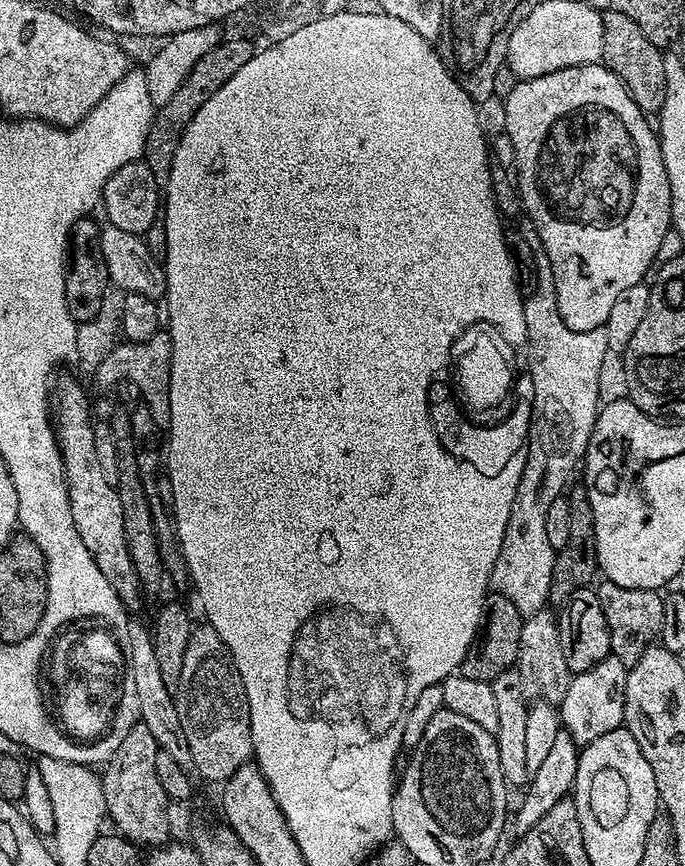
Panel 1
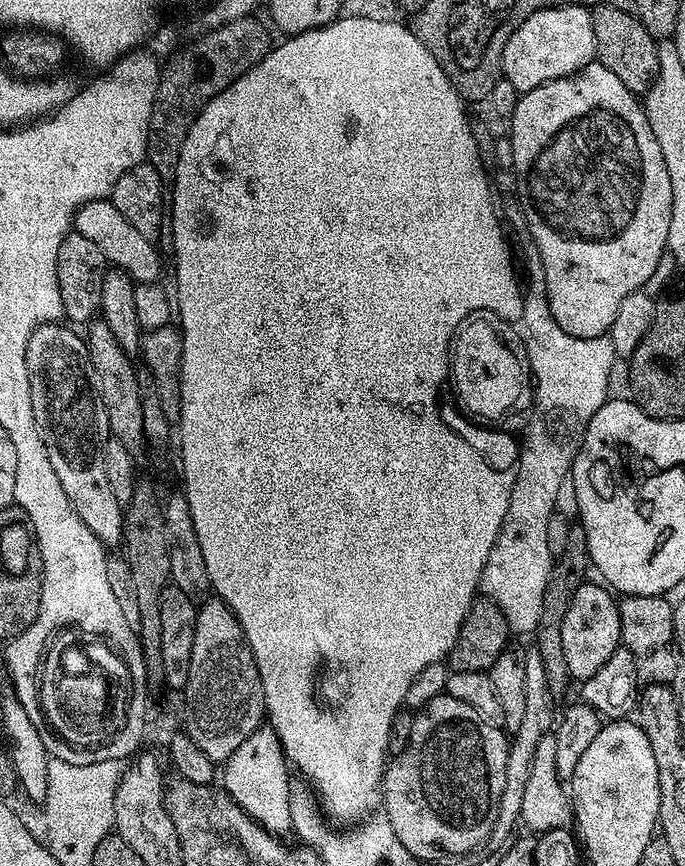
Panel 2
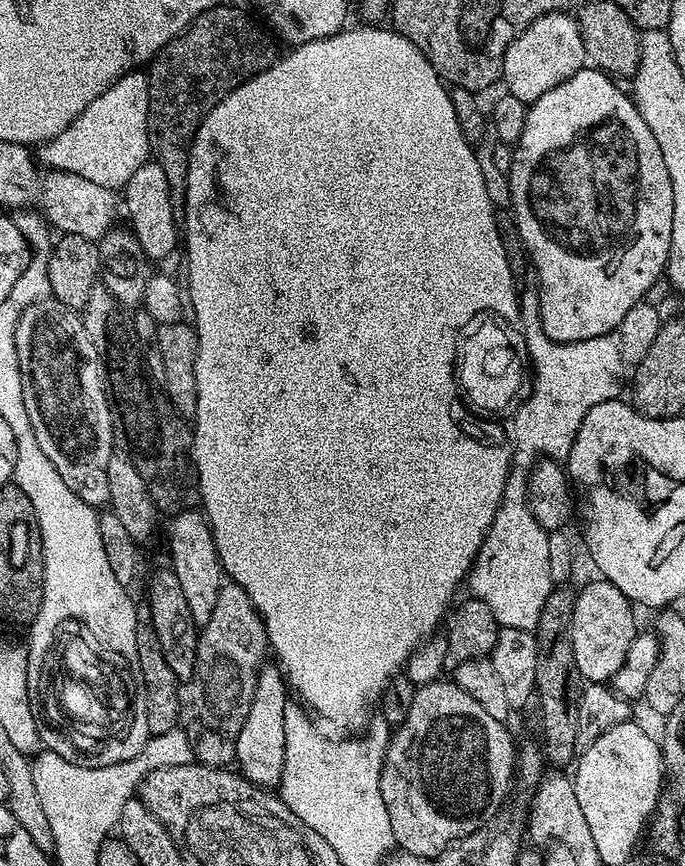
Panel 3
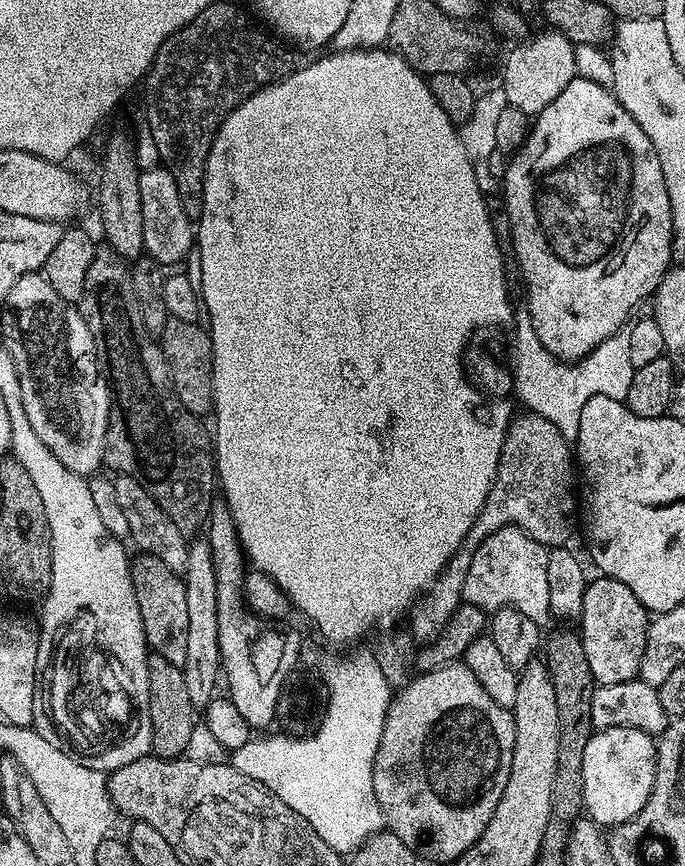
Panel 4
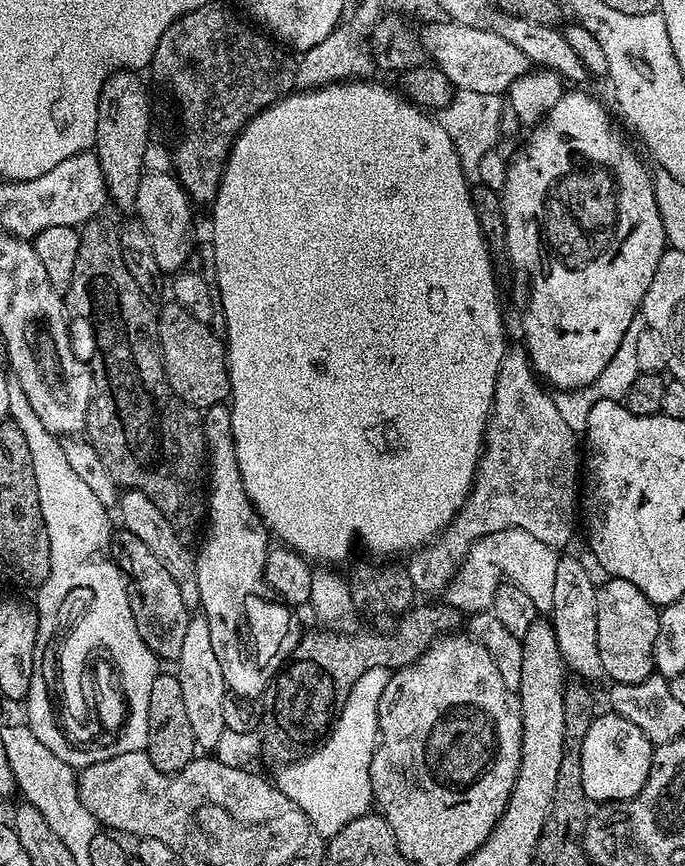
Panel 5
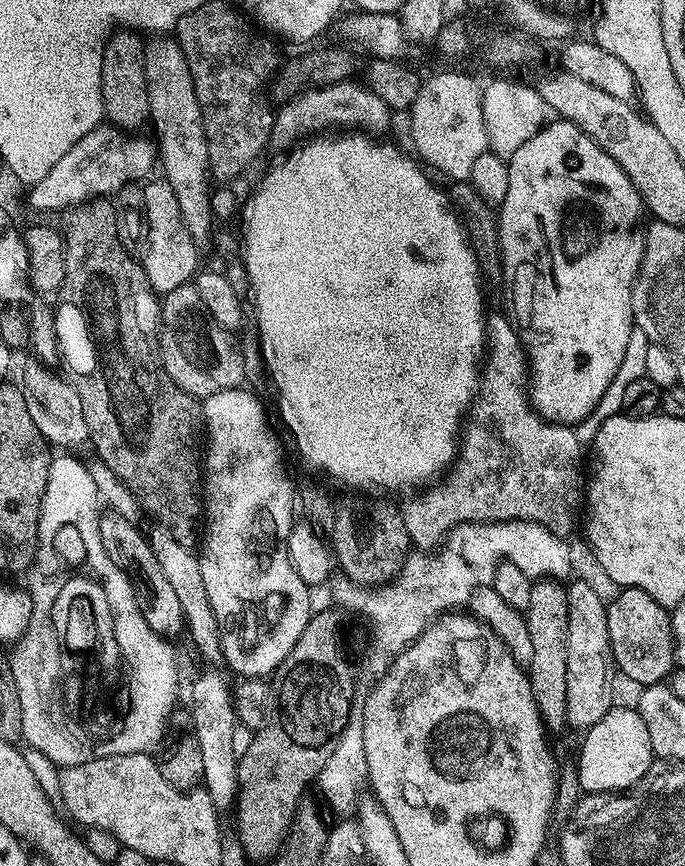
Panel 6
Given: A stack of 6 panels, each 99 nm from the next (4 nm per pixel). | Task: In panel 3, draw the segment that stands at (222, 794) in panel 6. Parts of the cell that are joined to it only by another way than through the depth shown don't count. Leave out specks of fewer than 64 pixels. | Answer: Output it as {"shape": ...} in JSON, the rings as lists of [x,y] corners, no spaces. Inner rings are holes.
{"shape":[[[199,509],[177,513],[170,526],[170,571],[181,583],[181,589],[189,604],[191,617],[198,628],[204,627],[214,610],[218,590],[224,583],[223,568],[214,546],[212,528],[207,517]]]}

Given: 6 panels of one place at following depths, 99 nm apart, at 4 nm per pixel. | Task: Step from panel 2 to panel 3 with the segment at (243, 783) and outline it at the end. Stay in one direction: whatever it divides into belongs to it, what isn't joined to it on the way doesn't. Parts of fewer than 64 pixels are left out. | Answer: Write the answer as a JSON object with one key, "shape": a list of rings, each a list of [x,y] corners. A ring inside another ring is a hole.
{"shape":[[[261,667],[260,677],[254,690],[254,698],[250,702],[250,714],[246,714],[246,722],[242,730],[235,733],[236,758],[238,771],[251,784],[265,790],[272,790],[279,785],[280,775],[284,773],[284,751],[286,750],[286,730],[284,729],[284,692],[286,681],[279,667]]]}

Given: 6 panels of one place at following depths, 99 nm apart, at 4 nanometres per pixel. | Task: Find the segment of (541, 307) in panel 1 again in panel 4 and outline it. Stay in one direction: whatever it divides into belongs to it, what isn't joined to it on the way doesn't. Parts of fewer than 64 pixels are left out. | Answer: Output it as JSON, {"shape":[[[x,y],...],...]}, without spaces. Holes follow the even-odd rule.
{"shape":[[[627,330],[615,332],[610,338],[606,338],[601,347],[598,347],[584,356],[581,360],[569,362],[559,360],[554,354],[543,350],[536,352],[516,352],[510,356],[510,381],[516,387],[516,396],[525,405],[527,411],[535,416],[546,418],[563,436],[570,442],[575,441],[578,434],[578,418],[582,418],[582,406],[590,402],[595,396],[605,396],[615,400],[627,401],[630,382],[636,373],[636,367],[630,362],[630,334]],[[511,526],[494,530],[490,538],[478,546],[466,573],[463,603],[473,604],[486,614],[499,608],[517,608],[530,622],[544,626],[550,620],[550,585],[546,582],[549,549],[520,528]]]}

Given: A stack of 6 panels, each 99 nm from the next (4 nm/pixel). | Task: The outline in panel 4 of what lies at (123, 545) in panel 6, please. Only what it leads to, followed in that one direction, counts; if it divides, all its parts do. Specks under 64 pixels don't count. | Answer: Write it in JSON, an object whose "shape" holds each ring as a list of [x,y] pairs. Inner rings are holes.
{"shape":[[[140,554],[131,561],[132,584],[136,587],[136,597],[138,598],[138,610],[142,614],[142,630],[144,631],[144,642],[155,655],[166,658],[166,662],[174,662],[174,666],[182,668],[186,662],[186,636],[189,629],[189,612],[186,610],[186,586],[184,585],[183,575],[174,570],[170,570],[170,566],[166,566],[166,562],[162,562],[162,558],[151,554]]]}

